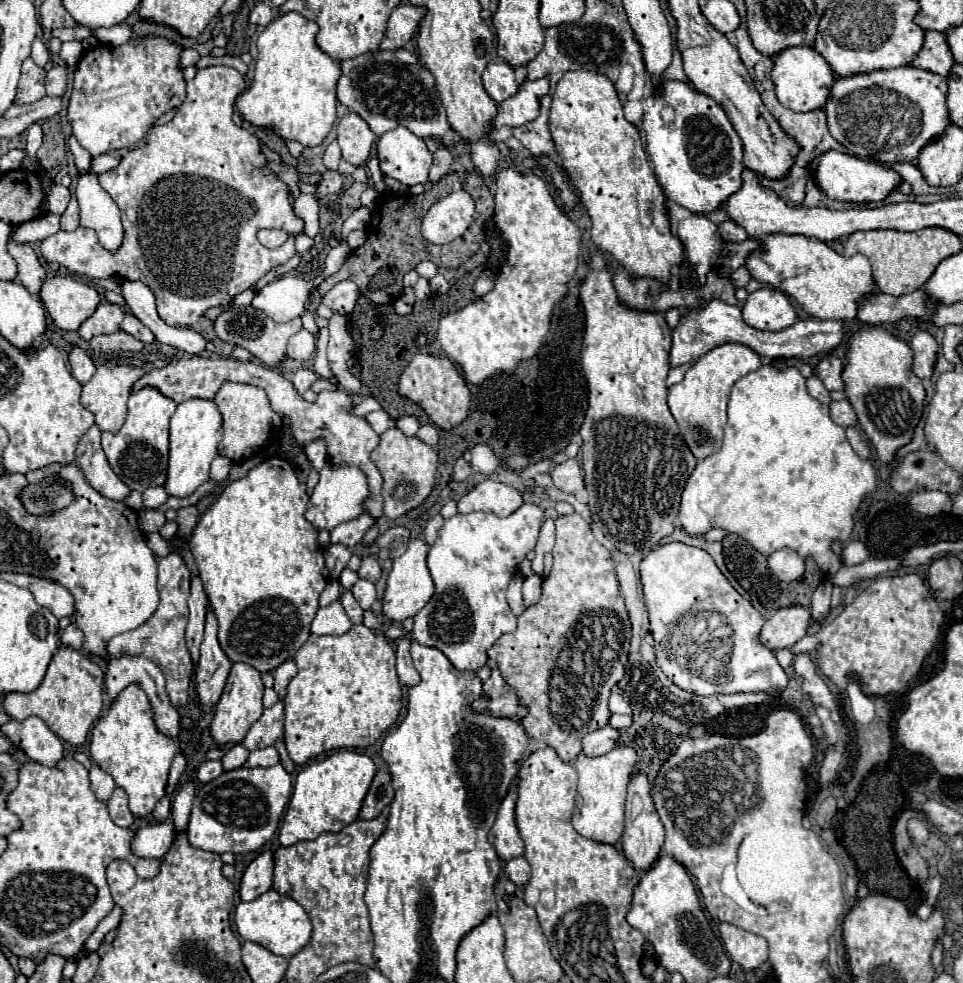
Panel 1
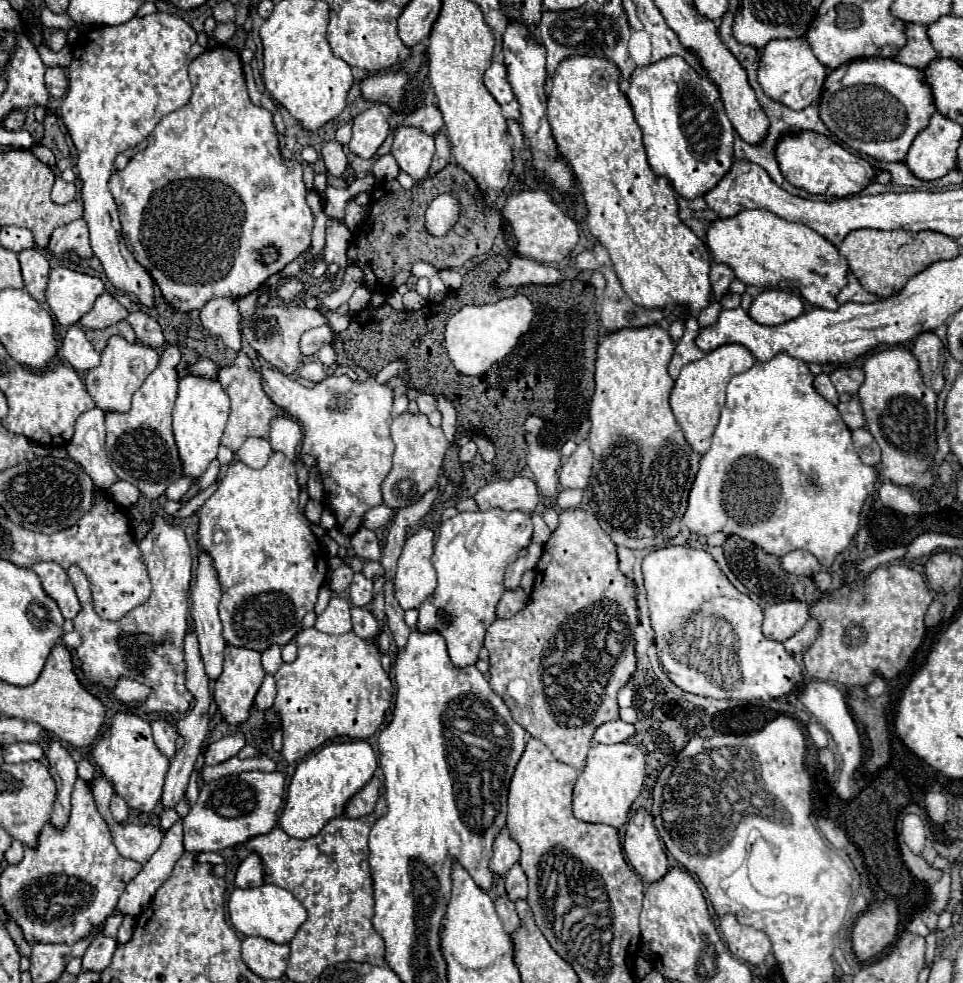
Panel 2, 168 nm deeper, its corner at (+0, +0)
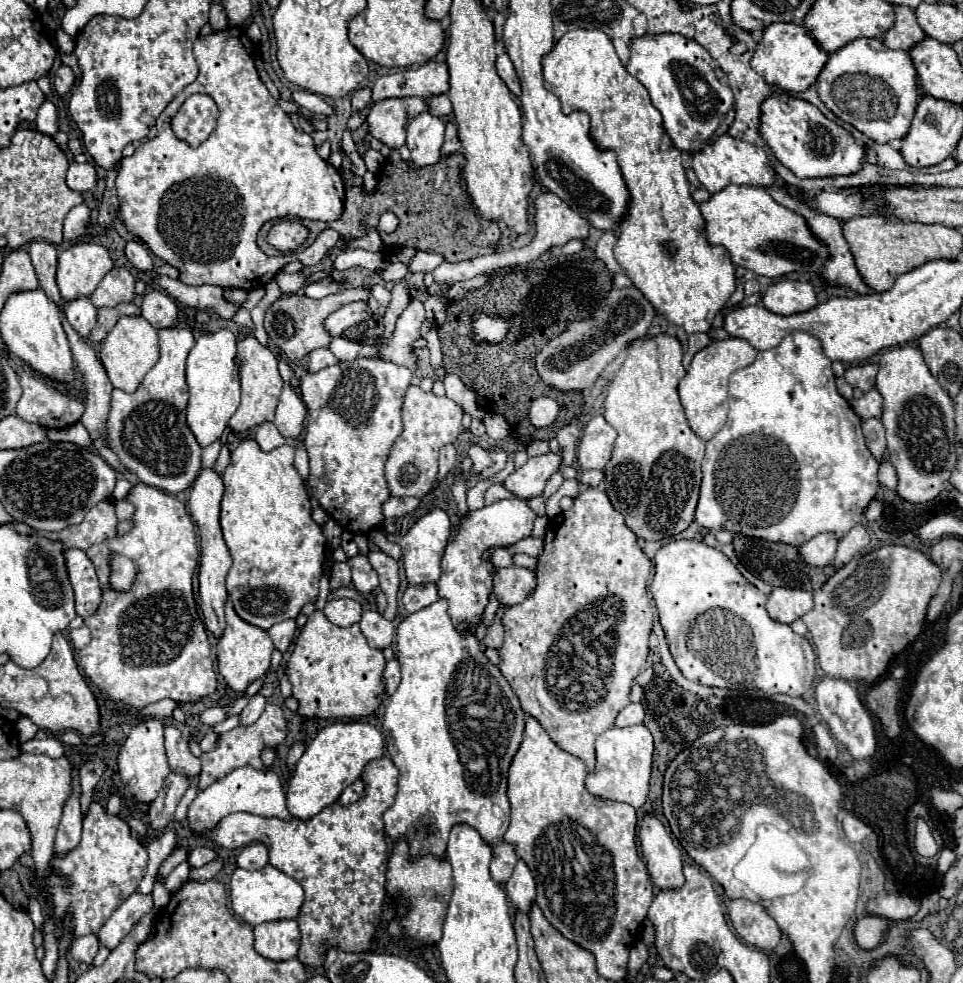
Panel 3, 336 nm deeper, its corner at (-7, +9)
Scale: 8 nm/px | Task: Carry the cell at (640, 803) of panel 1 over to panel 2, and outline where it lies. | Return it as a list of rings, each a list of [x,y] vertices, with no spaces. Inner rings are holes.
[[[638,809],[636,815],[628,819],[622,847],[626,859],[646,883],[654,883],[666,875],[668,859],[658,839],[654,819],[646,809]]]

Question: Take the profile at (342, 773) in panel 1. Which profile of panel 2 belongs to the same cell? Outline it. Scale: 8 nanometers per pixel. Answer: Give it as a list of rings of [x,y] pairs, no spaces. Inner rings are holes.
[[[368,741],[332,743],[318,753],[312,753],[296,767],[290,781],[286,805],[280,815],[280,829],[296,839],[318,835],[330,819],[344,815],[348,799],[352,799],[352,795],[356,795],[372,779],[376,767],[376,755]]]

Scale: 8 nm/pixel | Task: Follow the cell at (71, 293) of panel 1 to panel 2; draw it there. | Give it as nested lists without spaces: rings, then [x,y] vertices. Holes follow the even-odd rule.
[[[66,267],[50,271],[46,287],[46,303],[56,321],[64,327],[76,325],[82,315],[92,309],[92,303],[104,293],[104,281]]]

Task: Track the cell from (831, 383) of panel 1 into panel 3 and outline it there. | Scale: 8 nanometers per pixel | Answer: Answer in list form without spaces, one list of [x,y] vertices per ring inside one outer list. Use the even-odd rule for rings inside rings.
[[[857,364],[857,366],[851,366],[847,368],[845,372],[845,380],[853,386],[853,388],[859,388],[863,392],[871,390],[875,386],[875,376],[879,372],[879,366],[877,364]]]

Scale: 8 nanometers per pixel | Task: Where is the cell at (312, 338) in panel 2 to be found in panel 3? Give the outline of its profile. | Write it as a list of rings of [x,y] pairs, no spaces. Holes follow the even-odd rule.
[[[351,302],[351,304],[339,308],[337,312],[333,312],[325,320],[325,328],[329,330],[329,334],[341,336],[343,330],[351,328],[353,324],[365,322],[367,318],[369,318],[369,306],[367,306],[367,302]]]

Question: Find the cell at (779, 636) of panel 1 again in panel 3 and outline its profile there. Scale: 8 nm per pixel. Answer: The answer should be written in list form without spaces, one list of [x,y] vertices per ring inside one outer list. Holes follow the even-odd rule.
[[[773,588],[767,600],[767,612],[773,620],[791,624],[813,608],[813,594],[797,588]]]

